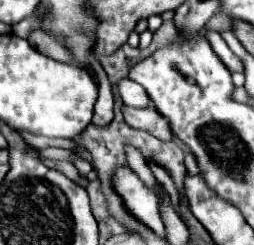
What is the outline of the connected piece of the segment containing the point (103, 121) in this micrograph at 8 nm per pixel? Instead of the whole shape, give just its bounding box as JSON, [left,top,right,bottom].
[88,55,114,126]

